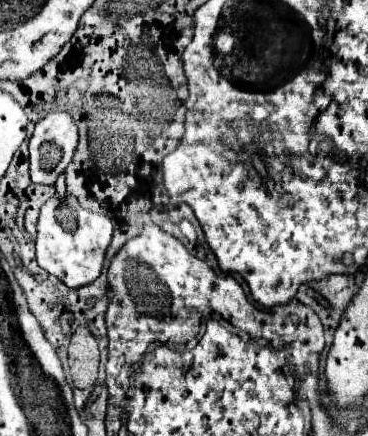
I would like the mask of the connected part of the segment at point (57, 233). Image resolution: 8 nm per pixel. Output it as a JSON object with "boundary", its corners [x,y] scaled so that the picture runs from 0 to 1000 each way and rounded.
{"boundary":[[[141,450],[109,477],[98,596],[125,624],[147,628],[190,661],[245,651],[272,633],[283,583],[304,546],[304,528],[310,514],[288,491],[223,477],[201,450],[179,450],[179,454]]]}

